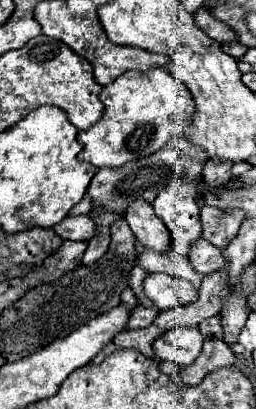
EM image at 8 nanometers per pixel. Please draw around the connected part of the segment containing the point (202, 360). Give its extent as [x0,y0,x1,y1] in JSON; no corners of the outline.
[176,316,236,386]

